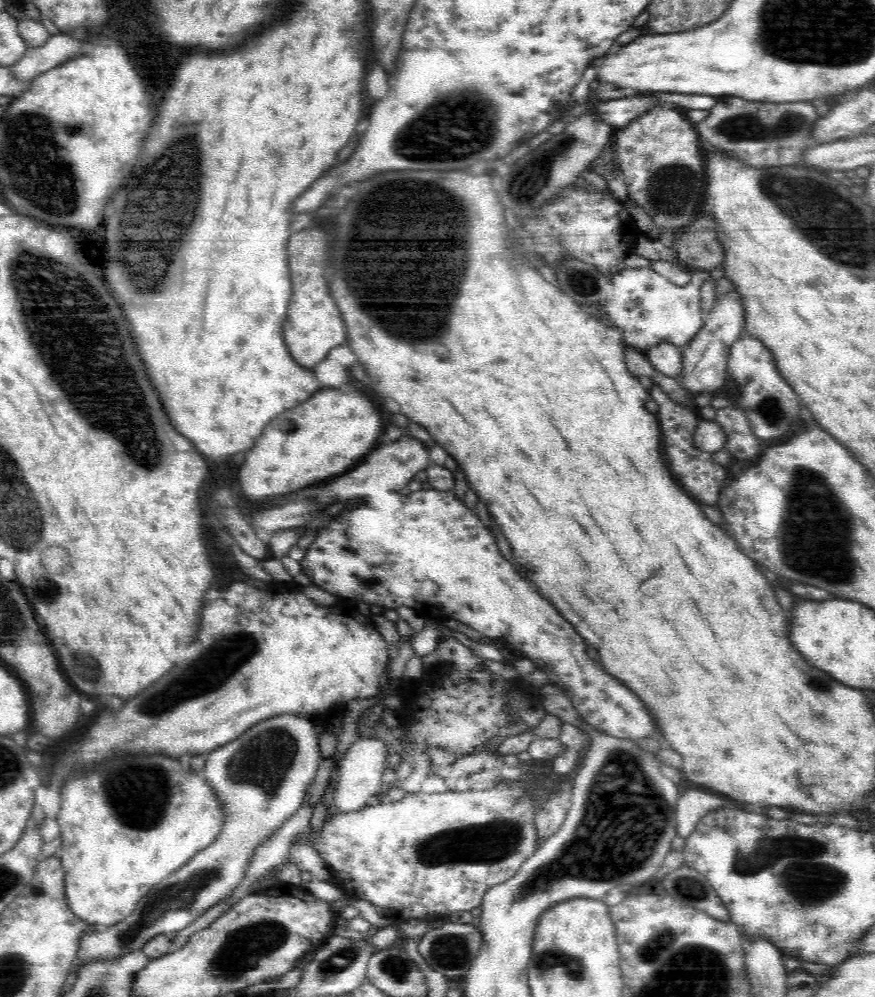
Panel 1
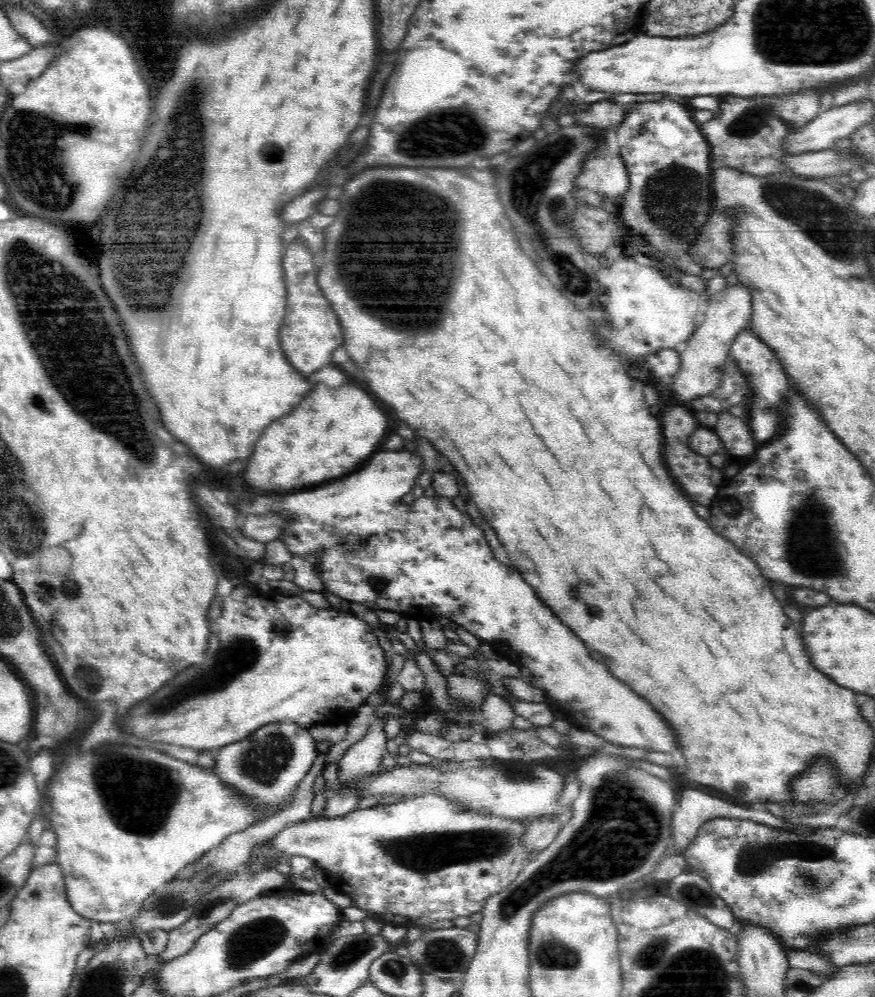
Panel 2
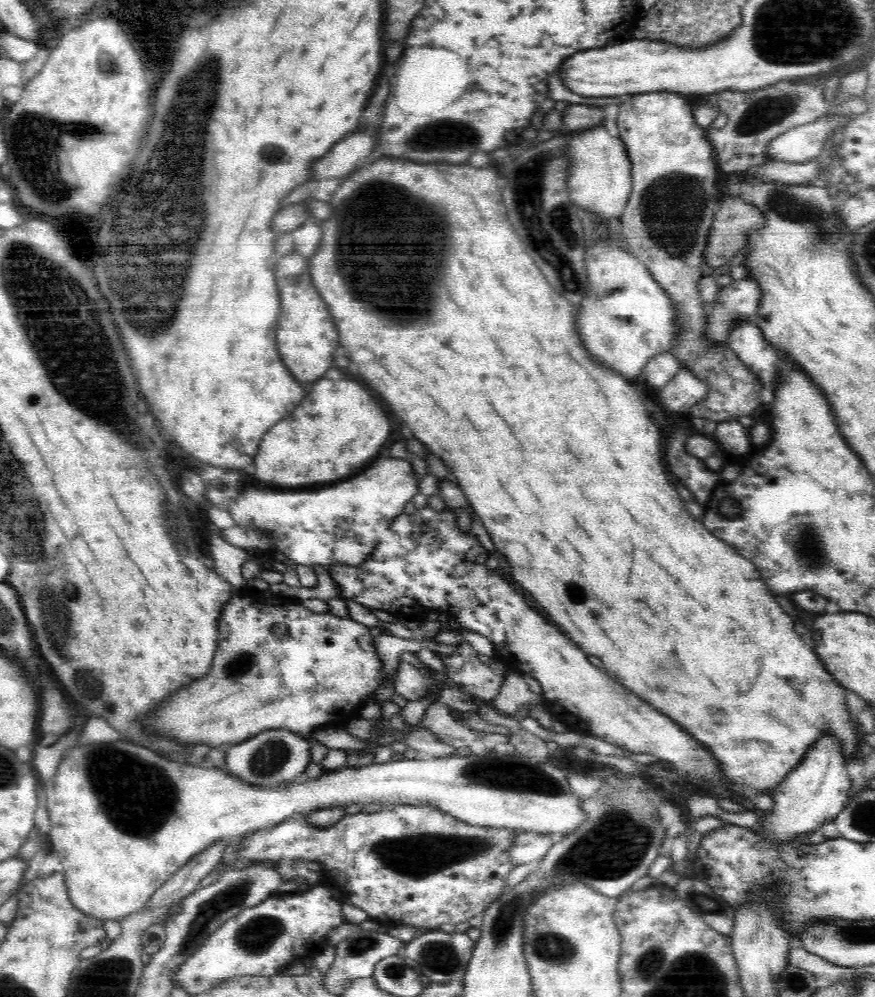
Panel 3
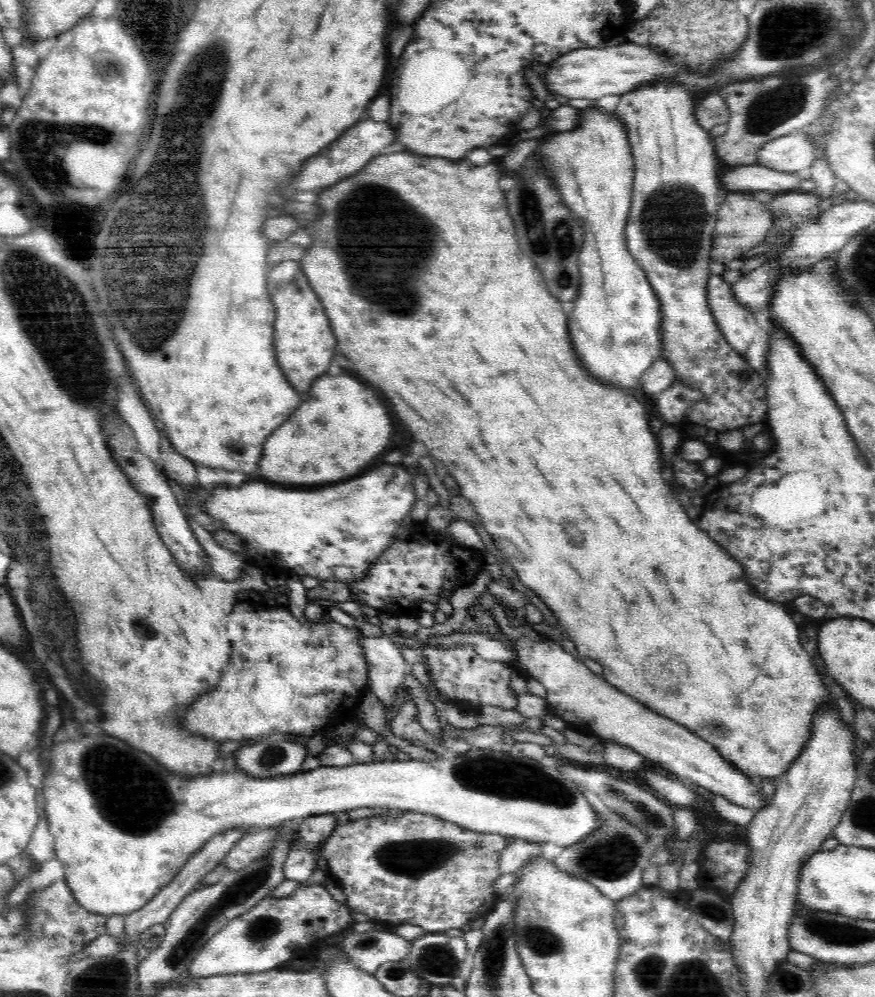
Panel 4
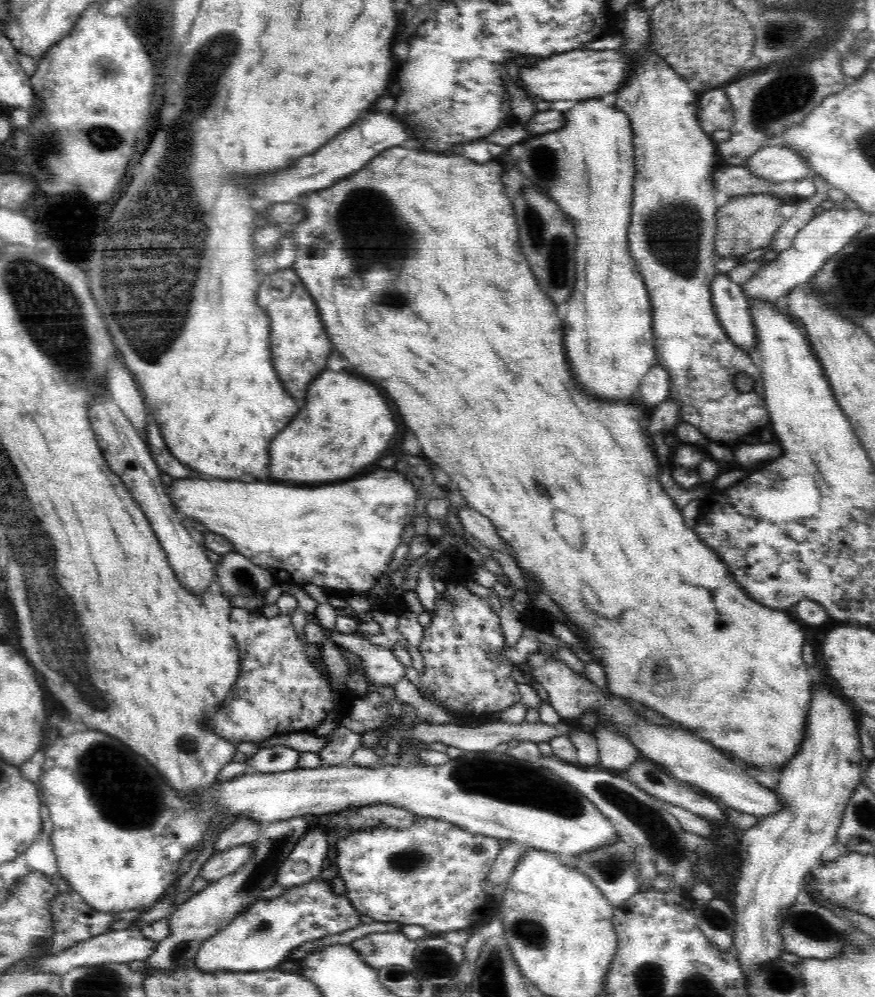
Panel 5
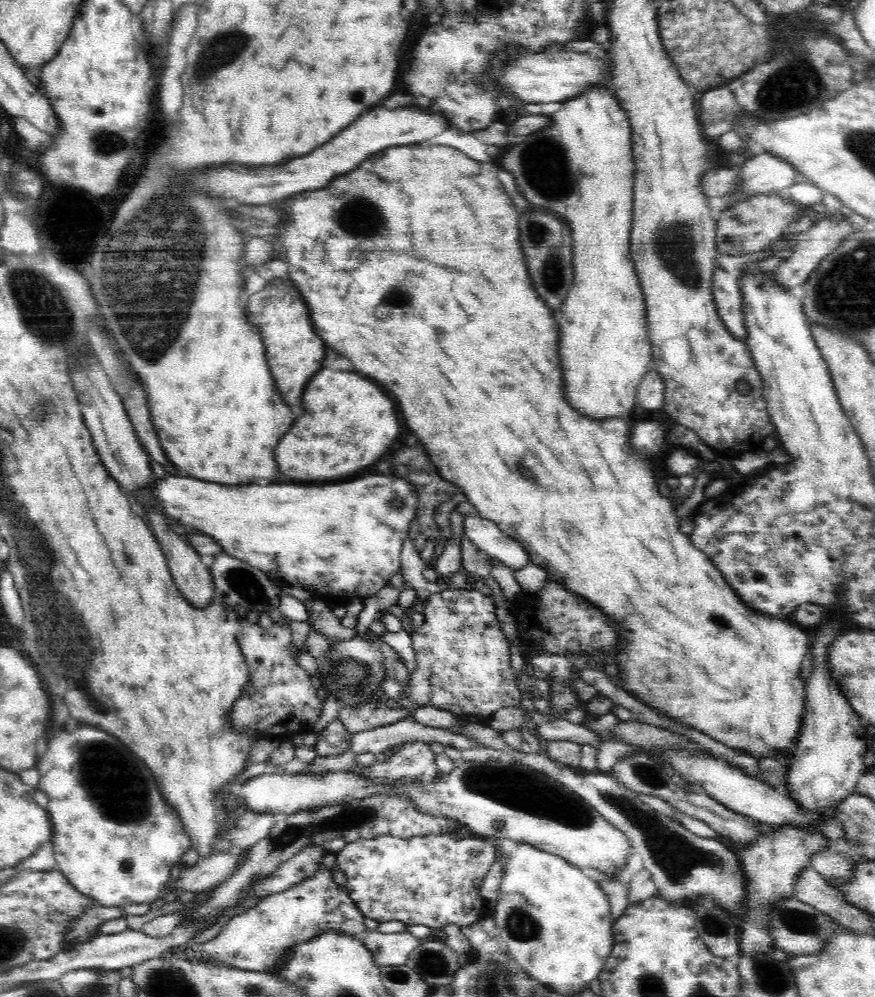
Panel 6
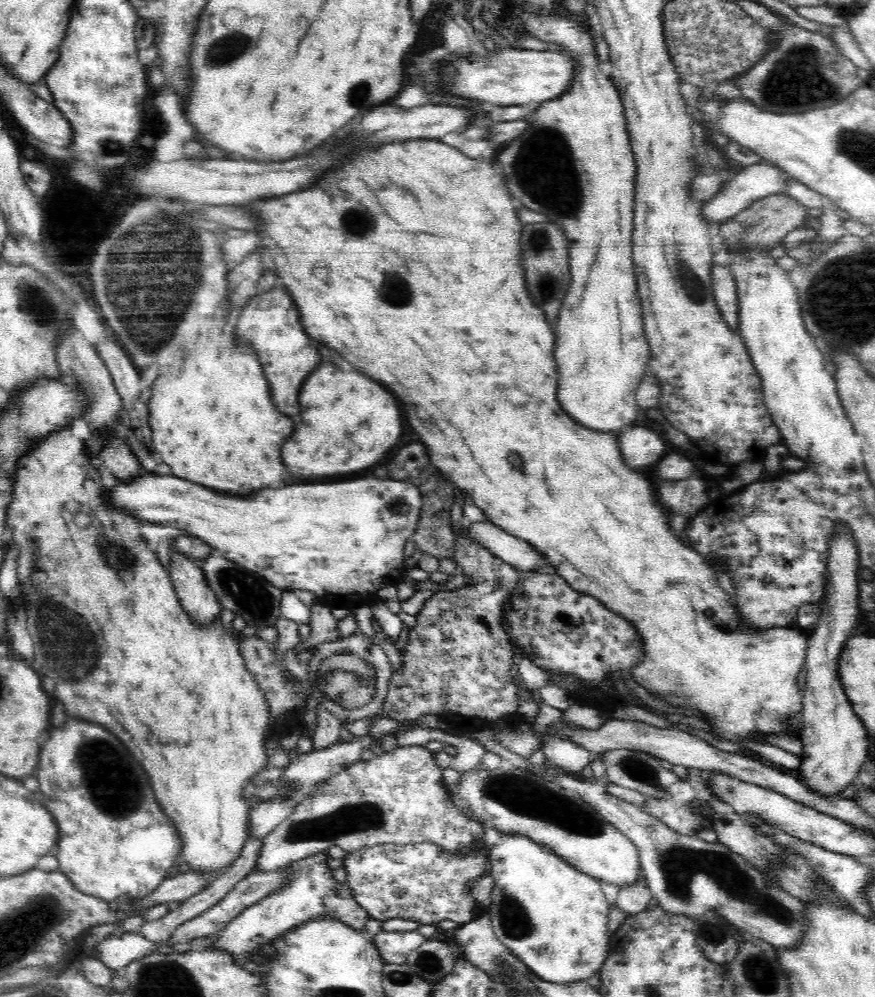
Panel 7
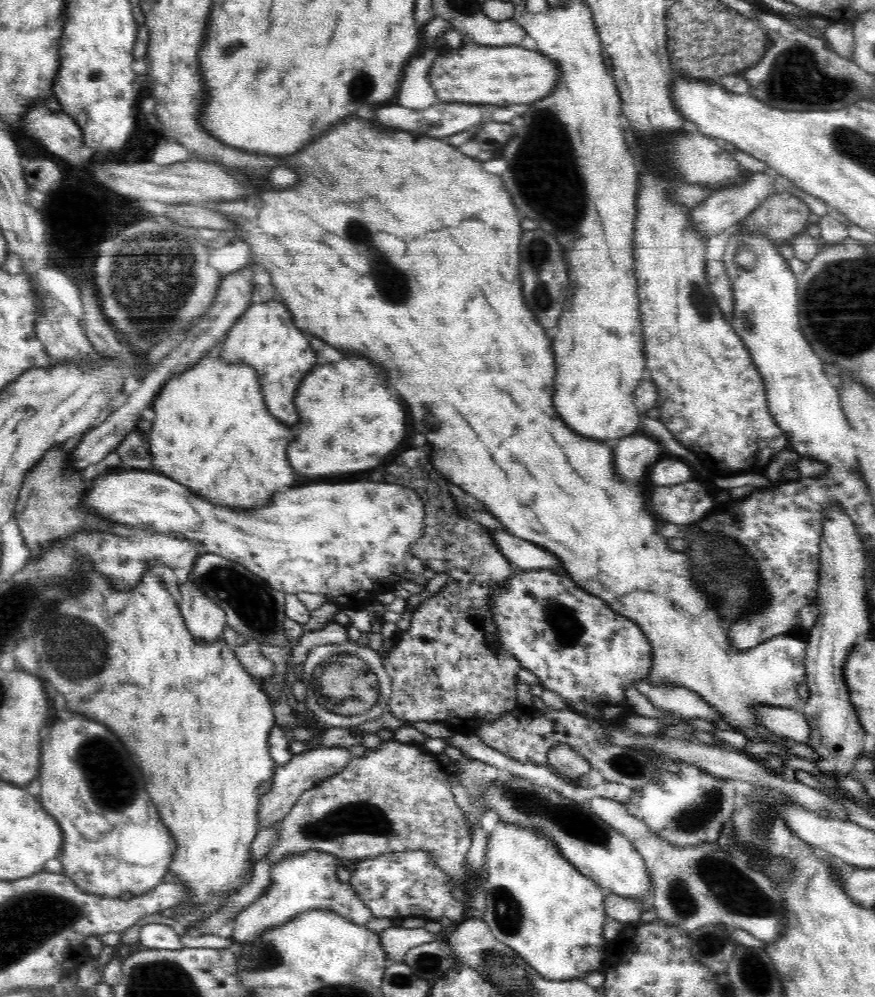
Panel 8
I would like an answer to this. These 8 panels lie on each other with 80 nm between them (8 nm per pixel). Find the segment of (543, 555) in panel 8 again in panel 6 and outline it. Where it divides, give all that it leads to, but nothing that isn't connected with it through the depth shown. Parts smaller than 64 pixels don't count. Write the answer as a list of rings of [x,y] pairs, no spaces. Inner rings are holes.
[[[475,515],[464,516],[464,532],[475,546],[497,558],[513,571],[530,564],[530,555],[518,541],[503,533],[491,520]]]

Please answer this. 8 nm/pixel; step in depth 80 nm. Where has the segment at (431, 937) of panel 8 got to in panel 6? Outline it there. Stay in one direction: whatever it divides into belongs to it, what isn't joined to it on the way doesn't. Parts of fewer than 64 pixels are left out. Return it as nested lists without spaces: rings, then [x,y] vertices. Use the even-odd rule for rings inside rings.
[[[370,931],[363,944],[374,955],[374,961],[380,966],[396,966],[406,964],[408,957],[422,940],[408,931],[398,933],[382,933]]]

